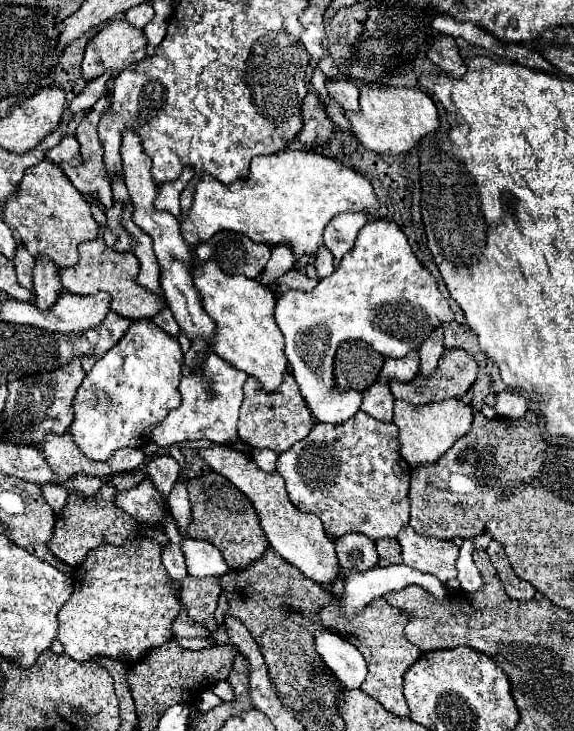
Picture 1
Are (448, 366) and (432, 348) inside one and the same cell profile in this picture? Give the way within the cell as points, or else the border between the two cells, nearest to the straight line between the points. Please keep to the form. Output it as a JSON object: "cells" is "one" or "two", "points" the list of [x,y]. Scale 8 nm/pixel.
{"cells":"two","points":[[418,375],[421,377],[432,375],[436,371],[438,362],[446,350]]}

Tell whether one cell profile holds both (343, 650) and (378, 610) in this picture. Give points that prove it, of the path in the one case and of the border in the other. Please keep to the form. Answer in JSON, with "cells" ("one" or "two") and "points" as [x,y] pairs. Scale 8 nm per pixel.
{"cells":"two","points":[[327,629],[339,634],[342,638],[348,640],[350,644],[354,644],[364,655],[368,673],[361,689]]}

